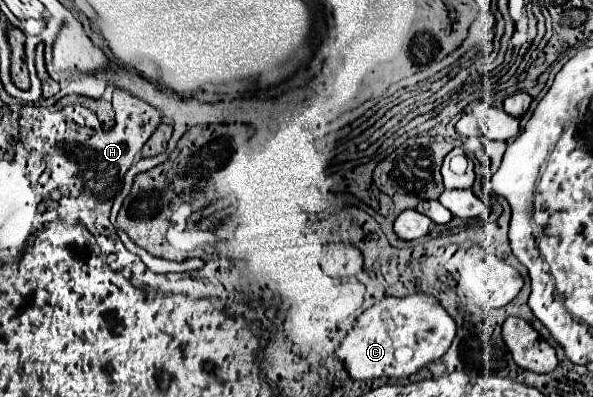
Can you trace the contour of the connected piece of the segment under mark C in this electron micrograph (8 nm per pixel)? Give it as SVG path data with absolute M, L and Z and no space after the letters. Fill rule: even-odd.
M413 292L401 298L385 296L367 308L335 350L351 380L409 378L427 364L439 360L455 338L455 320L427 292Z

